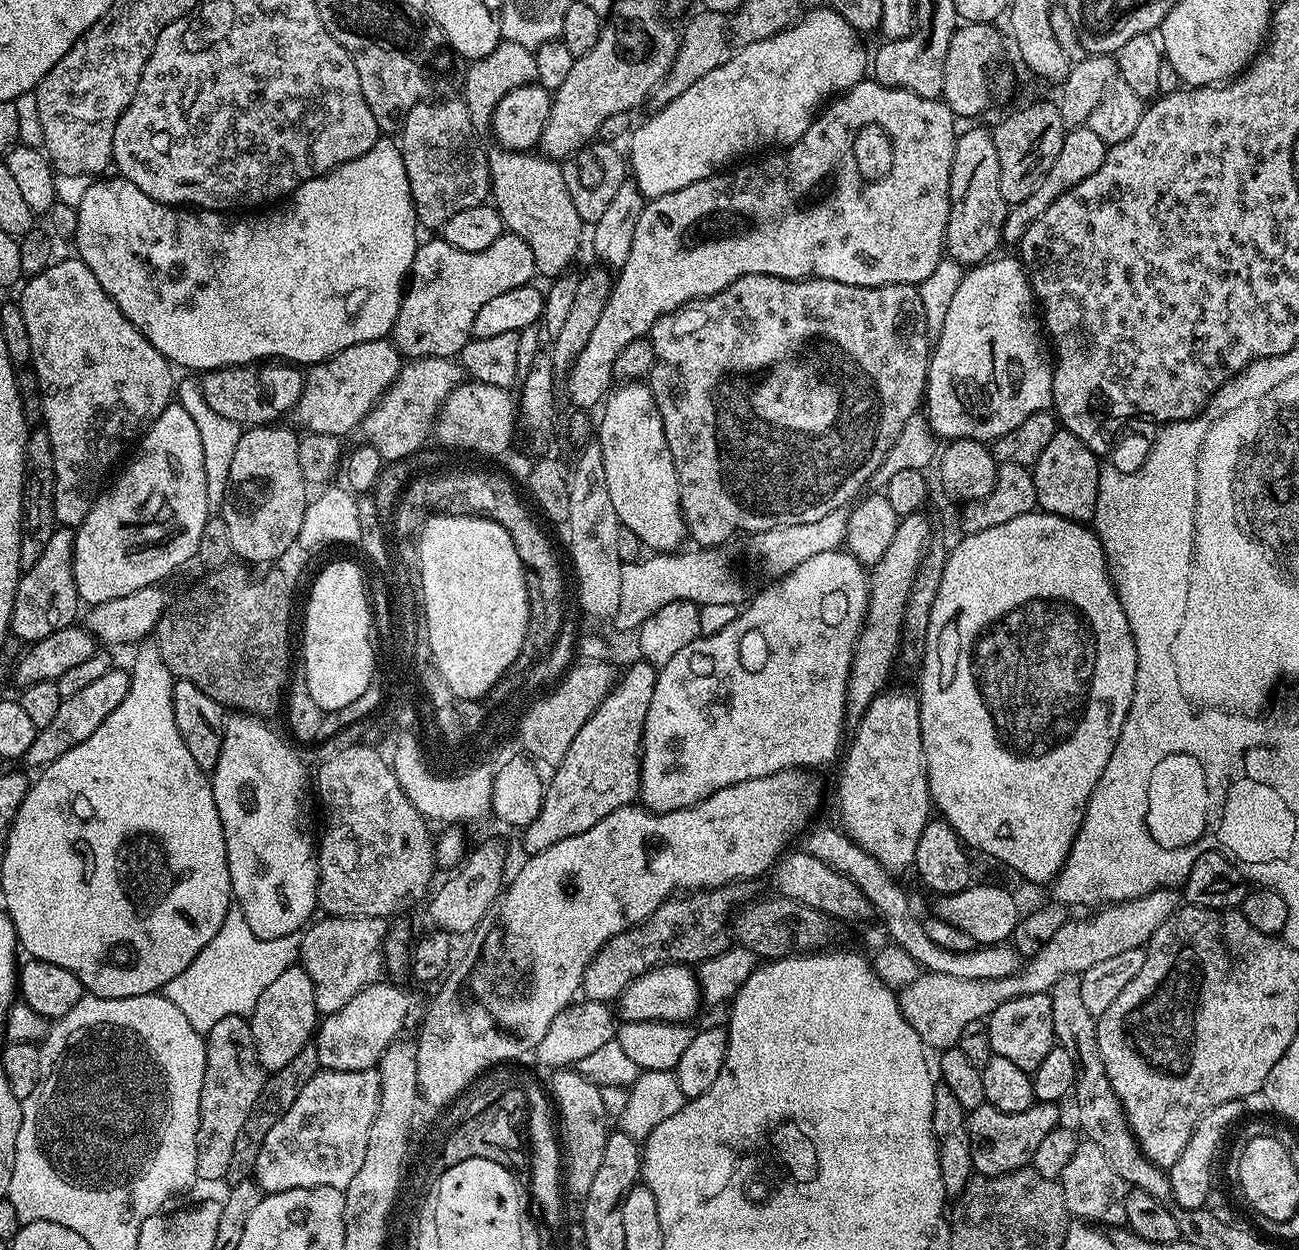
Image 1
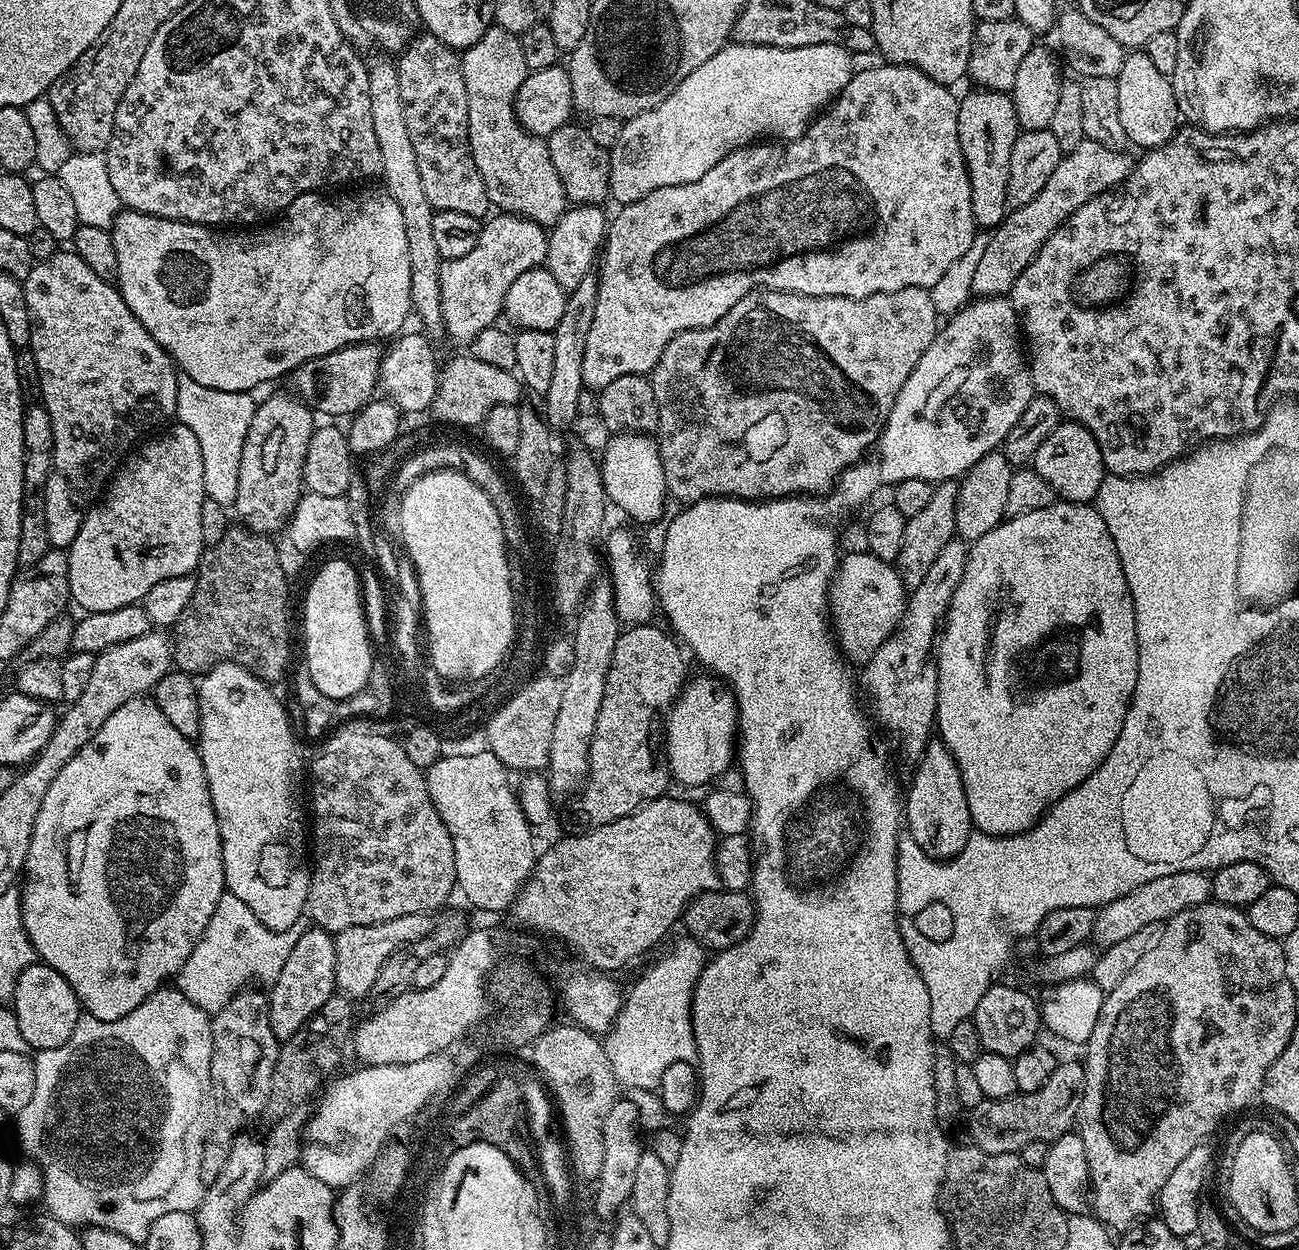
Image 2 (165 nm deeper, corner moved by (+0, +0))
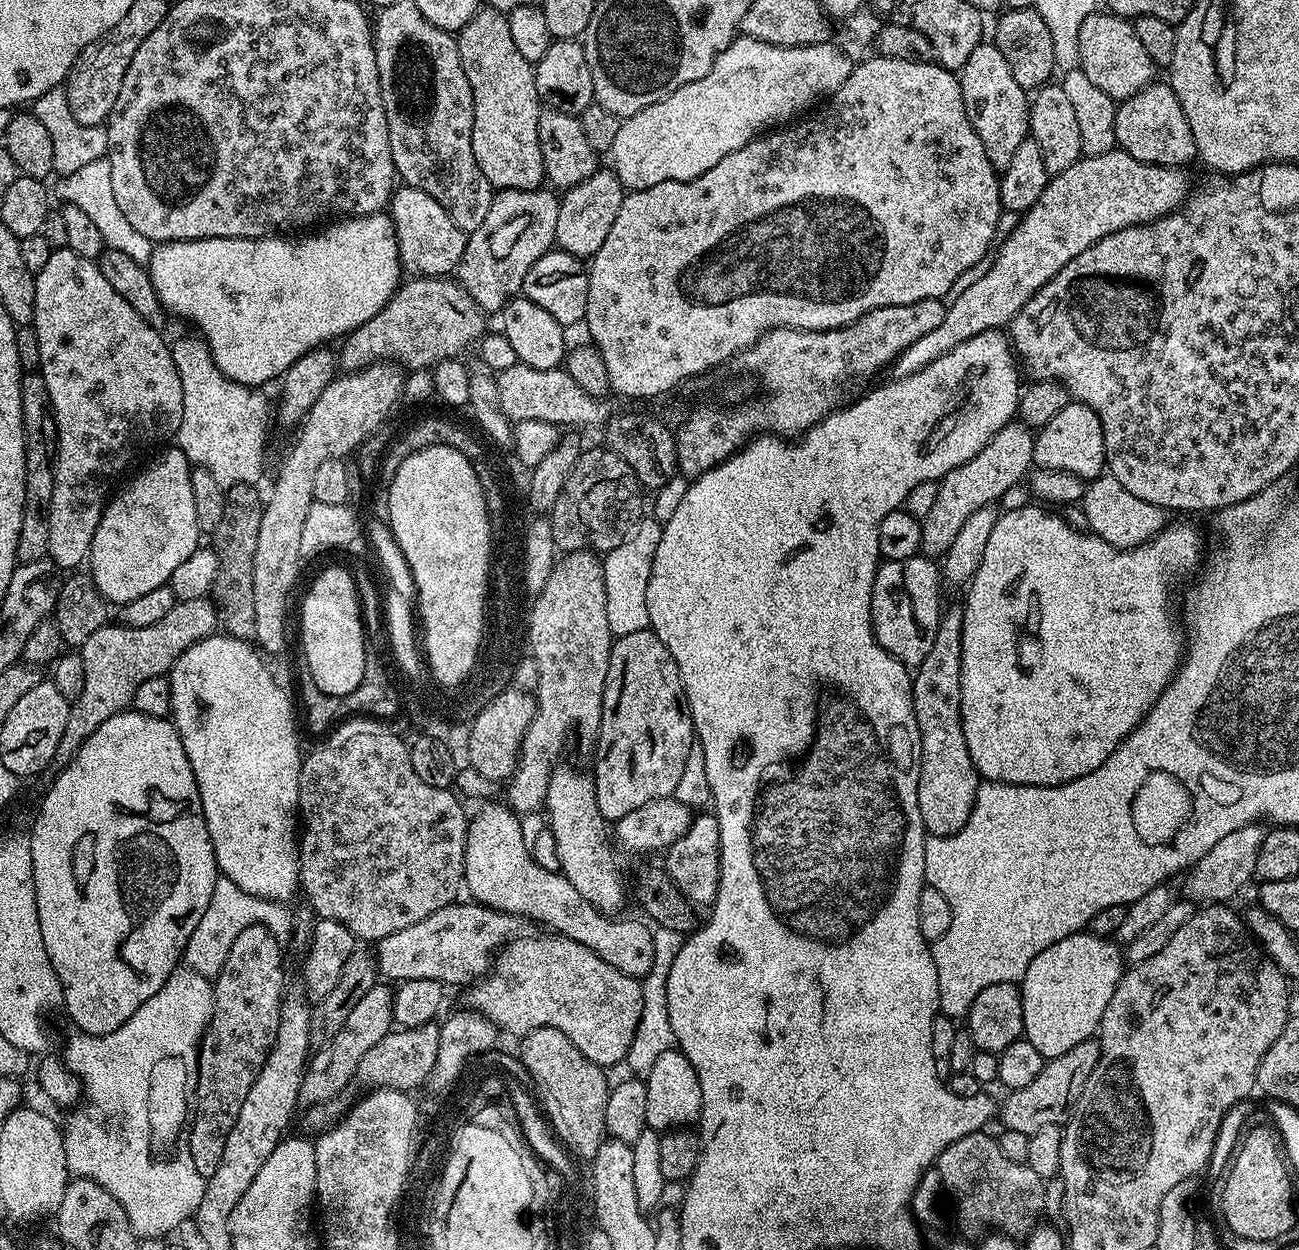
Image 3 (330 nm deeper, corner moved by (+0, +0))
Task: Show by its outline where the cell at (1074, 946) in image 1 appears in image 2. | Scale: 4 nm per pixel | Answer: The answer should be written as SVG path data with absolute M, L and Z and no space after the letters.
M1179 872L1154 878L1154 882L1146 882L1146 886L1138 886L1138 890L1130 890L1130 894L1104 905L1097 911L1095 943L1101 949L1114 946L1114 942L1122 942L1125 938L1130 938L1130 934L1143 930L1145 926L1164 924L1170 918L1182 914L1182 910L1190 910L1199 904L1209 903L1211 895L1212 882L1204 872Z

